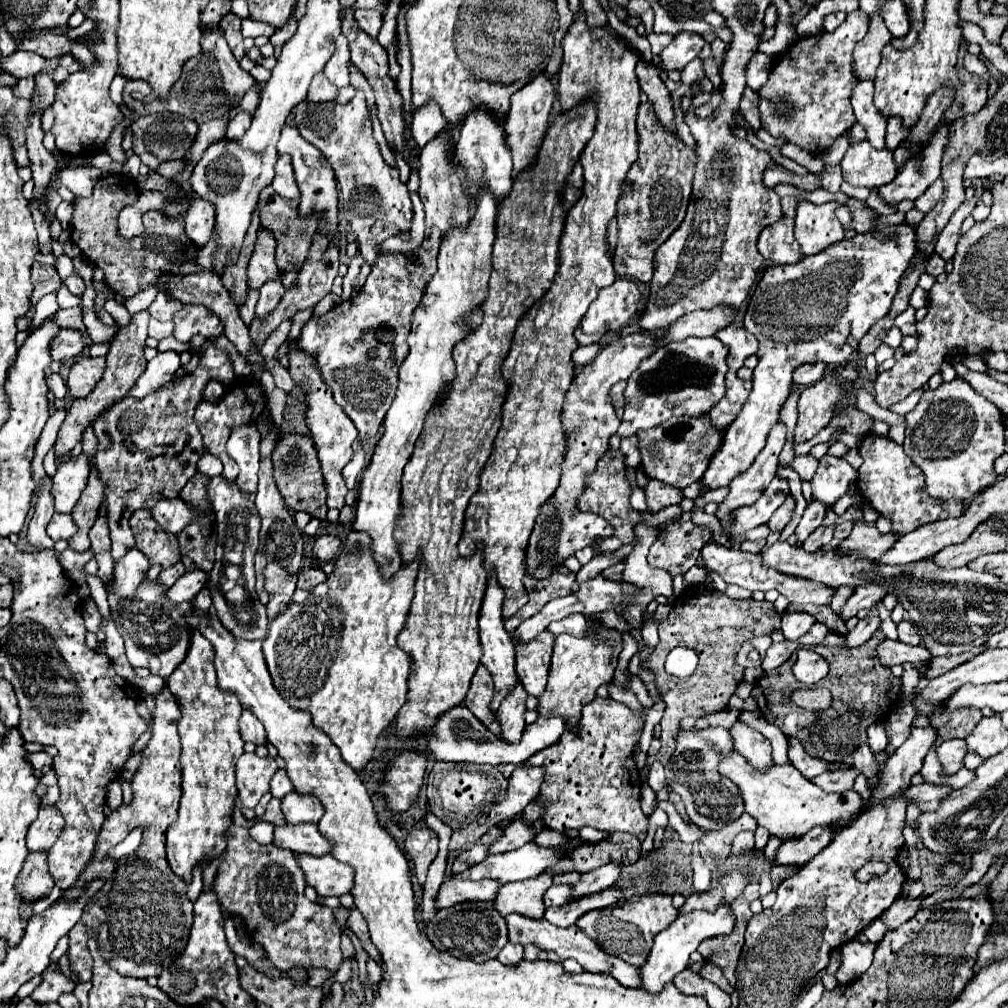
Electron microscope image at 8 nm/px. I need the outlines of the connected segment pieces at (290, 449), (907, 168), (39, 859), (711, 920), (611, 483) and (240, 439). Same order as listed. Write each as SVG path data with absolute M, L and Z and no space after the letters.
M282 435L276 443L276 449L272 453L274 461L274 479L276 485L286 499L286 505L292 511L306 511L316 519L326 517L326 485L324 475L316 457L316 449L312 445L310 437L298 437L298 435Z
M944 125L944 129L940 129L936 137L932 137L932 145L924 149L924 157L920 157L920 161L906 161L896 181L882 185L878 189L880 199L888 205L896 205L904 199L916 201L920 193L924 193L940 177L940 159L946 143L948 143L948 125Z
M30 853L24 861L24 867L16 879L16 891L24 903L34 903L42 897L48 897L54 887L52 875L48 873L48 855Z
M720 903L716 911L690 911L680 915L668 929L660 931L654 939L654 947L648 955L646 965L642 965L642 989L648 989L648 993L660 993L660 989L672 981L680 971L688 967L688 957L692 951L698 949L698 945L704 939L720 937L732 933L736 925L736 917L732 917L732 903Z
M606 451L600 461L596 463L596 471L592 475L586 475L584 479L586 487L584 487L584 493L578 497L578 509L580 511L594 511L598 513L600 517L604 517L608 523L612 523L612 527L616 529L614 535L624 543L632 543L634 537L632 537L632 527L640 521L648 523L648 525L662 525L667 519L678 518L682 514L682 510L678 505L668 506L658 513L648 515L648 513L640 513L640 511L634 511L630 507L630 495L632 495L632 489L630 489L630 483L628 479L624 477L624 457L620 455L620 451Z
M240 425L232 429L232 435L226 443L228 455L234 457L234 461L240 465L240 475L236 479L236 485L244 493L256 493L258 485L258 463L260 463L260 433L256 425Z

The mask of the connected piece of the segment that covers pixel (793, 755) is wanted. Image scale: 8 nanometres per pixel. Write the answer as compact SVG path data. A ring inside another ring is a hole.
M788 737L788 759L806 779L812 779L824 771L830 771L830 763L810 757L802 749L802 743L796 737Z

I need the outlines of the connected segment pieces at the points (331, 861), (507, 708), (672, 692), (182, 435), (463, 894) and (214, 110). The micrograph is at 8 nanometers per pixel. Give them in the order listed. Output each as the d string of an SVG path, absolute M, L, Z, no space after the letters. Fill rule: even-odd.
M298 855L296 861L298 861L298 867L304 873L306 885L314 887L320 897L340 897L340 895L344 895L352 889L352 867L348 863L336 861L332 855L320 855L320 857Z
M518 683L514 687L514 691L502 701L500 709L496 711L496 719L500 723L500 739L506 743L518 743L522 737L522 731L526 727L526 723L524 723L526 697L528 697L528 693Z
M708 589L708 597L712 597L712 605L708 607L702 607L700 603L692 603L692 601L676 603L676 617L668 617L660 623L660 643L654 647L654 653L648 661L648 665L656 669L656 685L666 703L664 717L660 721L662 749L656 753L656 759L662 765L666 765L668 757L672 755L672 749L674 749L672 729L678 729L682 717L690 715L698 719L702 715L718 713L726 709L728 699L734 695L736 687L744 679L744 667L736 665L734 661L740 649L740 643L758 635L770 635L774 627L780 625L780 615L774 611L774 605L768 601L752 601L752 599L736 601L716 589ZM676 645L690 647L698 655L698 667L694 675L686 679L668 675L664 669L666 655Z
M208 345L194 373L174 379L142 399L126 395L94 419L92 429L98 437L94 465L98 479L104 483L102 507L108 517L114 559L120 559L134 547L128 525L130 515L136 509L152 507L160 499L178 497L186 481L196 473L196 463L204 453L204 445L194 423L194 409L202 401L206 383L210 379L224 381L224 377L226 381L234 381L232 361L224 351Z
M446 877L436 895L436 909L452 907L462 901L488 901L496 897L498 881L464 881L458 877Z
M202 25L202 39L200 41L202 41L202 51L200 51L200 55L188 59L188 63L184 65L180 81L172 87L172 97L168 97L168 101L152 101L152 103L142 105L142 107L132 107L136 117L140 117L144 113L154 113L154 111L172 111L172 113L184 115L200 125L204 121L212 121L216 117L222 117L232 107L238 107L244 93L256 81L252 79L252 75L248 71L244 71L238 65L238 61L234 59L232 51L222 35L222 29L218 25L212 27L212 31L208 35L206 35L206 29Z

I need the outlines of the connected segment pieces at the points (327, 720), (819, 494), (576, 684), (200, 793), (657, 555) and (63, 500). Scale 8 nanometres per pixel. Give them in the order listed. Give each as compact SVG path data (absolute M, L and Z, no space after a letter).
M350 531L328 579L316 585L302 605L292 603L272 619L264 639L264 657L278 693L292 709L304 709L312 715L314 727L322 729L332 739L342 759L354 771L362 771L370 763L380 733L392 725L396 713L406 703L410 661L396 645L396 637L404 629L408 617L416 569L418 565L414 561L410 567L400 567L392 579L382 579L372 561L372 553L368 553L368 537Z
M824 455L820 459L820 467L812 477L812 493L824 507L832 507L844 493L848 493L848 485L856 481L858 473L840 457Z
M594 623L592 633L584 639L572 635L558 635L552 653L548 685L546 691L538 697L536 713L540 717L562 717L566 729L576 731L580 727L582 707L594 701L596 689L600 685L612 681L620 651L622 651L622 635L616 629L602 627L600 623Z
M192 633L192 649L188 657L166 679L176 695L182 719L178 723L182 743L182 799L180 815L166 831L166 853L170 869L184 881L192 881L192 869L218 859L226 849L226 829L232 825L236 803L236 759L244 753L244 741L238 733L240 703L232 693L224 693L216 685L214 649L200 633Z
M692 521L674 523L662 529L658 539L654 541L648 565L656 569L668 571L672 577L684 575L690 567L694 567L700 549L710 541L708 527L694 525Z
M86 453L70 457L58 465L52 477L54 479L52 495L56 499L58 513L72 513L76 501L80 499L86 487L88 475L90 475L90 457Z

